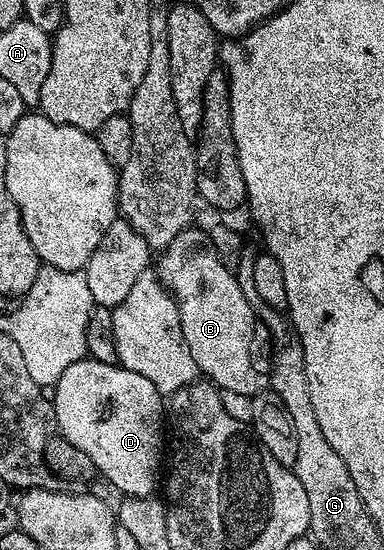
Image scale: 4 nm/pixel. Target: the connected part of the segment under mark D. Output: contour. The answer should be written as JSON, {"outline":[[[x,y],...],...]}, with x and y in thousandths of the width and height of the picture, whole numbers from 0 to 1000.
{"outline":[[[227,647],[198,655],[198,662],[182,664],[180,669],[167,669],[167,684],[156,684],[156,691],[141,696],[135,704],[135,729],[141,735],[141,765],[148,787],[167,791],[177,800],[188,800],[188,807],[198,807],[198,815],[211,815],[237,833],[240,844],[250,844],[255,862],[263,867],[276,867],[310,891],[310,900],[344,905],[388,905],[404,896],[401,882],[409,876],[414,882],[417,876],[417,862],[411,869],[411,845],[419,840],[424,845],[427,840],[427,818],[422,825],[422,745],[427,753],[427,720],[406,705],[406,698],[396,698],[396,691],[383,691],[380,685],[365,684],[365,676],[344,676],[333,669],[305,662],[271,662],[260,655]]]}

